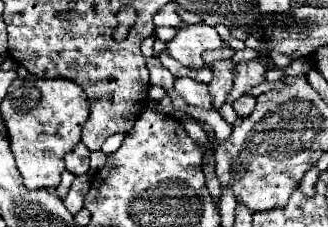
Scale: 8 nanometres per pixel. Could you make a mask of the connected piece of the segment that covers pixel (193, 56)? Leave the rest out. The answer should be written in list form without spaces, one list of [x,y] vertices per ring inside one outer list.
[[[199,23],[199,25],[189,25],[187,29],[179,29],[177,37],[167,43],[167,49],[183,65],[199,69],[199,67],[209,65],[203,59],[205,51],[221,49],[225,45],[227,43],[219,37],[219,33],[213,27]]]

